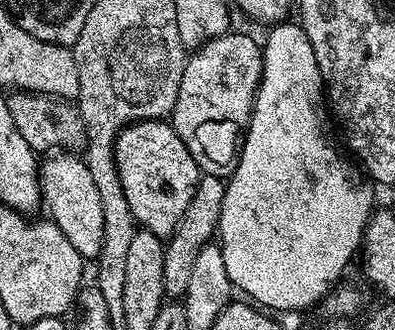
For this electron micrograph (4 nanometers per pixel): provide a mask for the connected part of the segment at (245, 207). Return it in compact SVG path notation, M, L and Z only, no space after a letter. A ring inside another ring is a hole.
M290 22L275 23L267 30L270 32L267 33L266 43L264 39L264 46L262 47L262 79L258 83L258 95L254 99L254 111L250 115L250 125L242 136L242 145L238 152L238 164L233 173L228 176L226 192L224 193L224 205L222 206L216 232L224 253L224 269L228 269L228 277L231 284L237 290L239 287L240 290L247 291L251 295L249 298L259 308L269 309L271 312L302 311L305 307L316 306L322 298L323 302L335 290L336 284L339 282L337 279L345 273L346 266L350 263L350 258L354 254L356 256L359 254L360 248L363 246L363 235L366 226L370 221L370 216L376 210L376 204L374 204L375 184L367 181L363 172L349 158L346 160L334 148L334 143L330 140L330 127L326 124L328 103L324 98L322 74L316 65L316 53L312 53L312 41L308 41L308 33L302 26L297 22Z

